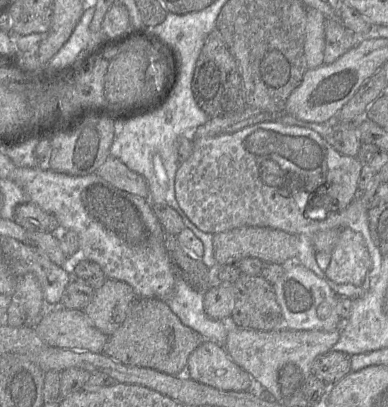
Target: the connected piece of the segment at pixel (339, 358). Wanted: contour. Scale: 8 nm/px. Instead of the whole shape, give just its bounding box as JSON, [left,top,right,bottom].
[311,351,351,385]

